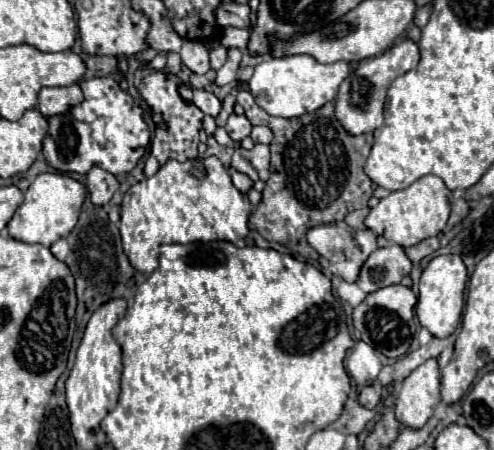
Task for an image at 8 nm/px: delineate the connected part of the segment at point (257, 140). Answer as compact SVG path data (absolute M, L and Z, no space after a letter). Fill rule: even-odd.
M254 126L250 137L254 144L270 144L272 142L272 132L266 126Z

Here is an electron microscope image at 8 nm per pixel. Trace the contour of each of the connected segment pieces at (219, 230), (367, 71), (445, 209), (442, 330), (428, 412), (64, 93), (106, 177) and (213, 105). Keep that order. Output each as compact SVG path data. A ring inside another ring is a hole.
M216 156L196 158L188 162L168 160L154 176L134 184L122 202L122 220L120 220L120 234L124 242L124 252L130 264L144 274L150 274L158 268L158 246L166 242L190 244L190 242L212 242L212 240L228 240L236 242L246 238L248 234L248 218L250 218L250 202L248 196L236 190L230 180L230 174L222 166Z
M402 40L382 52L380 56L374 56L370 60L362 60L358 68L346 76L346 80L340 84L338 96L334 100L336 104L336 116L350 134L364 134L364 132L374 132L384 124L384 98L388 92L388 86L392 84L394 78L402 76L404 72L412 70L420 60L418 44L412 40Z
M422 176L418 178L414 184L410 184L404 190L396 190L390 192L386 198L382 198L378 202L378 206L374 206L366 218L366 226L384 236L386 240L400 244L402 248L414 246L424 238L430 236L438 236L442 232L442 228L446 226L448 214L450 214L450 196L452 192L446 188L446 184L442 182L442 178L438 176Z
M448 254L448 256L436 256L430 260L426 270L422 272L420 278L420 294L418 294L416 304L416 316L424 328L430 330L432 336L436 338L446 338L450 336L462 316L464 310L464 290L466 290L466 280L468 272L460 256Z
M434 358L412 370L396 396L396 418L410 428L422 428L440 406L440 370Z
M78 84L66 88L42 88L38 94L38 110L50 118L56 114L66 114L70 108L78 106L84 100Z
M92 168L86 174L86 188L96 206L106 206L118 188L118 180L102 168Z
M194 90L192 102L194 102L204 114L210 114L210 116L214 116L214 118L220 114L220 108L222 108L220 100L218 100L214 94L206 92L206 90Z

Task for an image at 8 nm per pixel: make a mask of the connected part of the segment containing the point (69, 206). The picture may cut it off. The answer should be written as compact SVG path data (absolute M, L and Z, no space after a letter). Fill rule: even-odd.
M62 172L38 174L36 180L26 190L24 202L18 206L12 220L8 222L8 232L14 240L20 242L52 246L56 240L66 238L76 226L84 198L86 198L86 188L78 180Z

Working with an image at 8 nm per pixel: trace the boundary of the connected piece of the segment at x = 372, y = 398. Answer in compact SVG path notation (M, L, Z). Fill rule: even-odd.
M364 386L364 388L360 390L358 402L360 402L364 408L376 408L376 406L380 404L380 394L378 394L376 388L372 388L372 386Z

